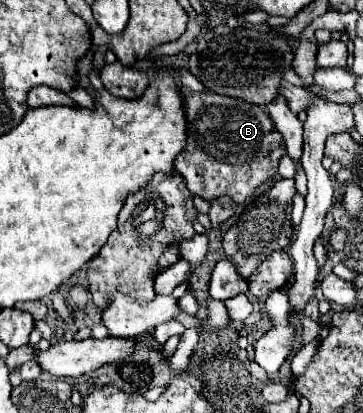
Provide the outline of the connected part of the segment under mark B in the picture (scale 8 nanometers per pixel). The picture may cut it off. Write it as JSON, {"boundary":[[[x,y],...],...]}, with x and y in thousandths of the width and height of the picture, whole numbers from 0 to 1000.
{"boundary":[[[507,225],[507,264],[518,293],[518,356],[485,380],[479,400],[534,477],[590,487],[606,472],[628,472],[650,492],[672,492],[711,462],[716,448],[727,448],[766,419],[766,395],[788,375],[782,337],[722,259],[595,225]]]}

